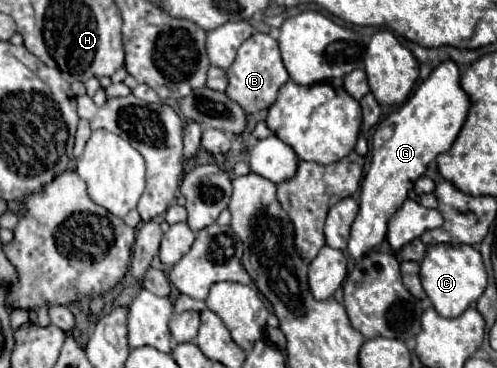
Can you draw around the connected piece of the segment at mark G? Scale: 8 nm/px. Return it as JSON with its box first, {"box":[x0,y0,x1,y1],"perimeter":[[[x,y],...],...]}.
{"box":[347,60,469,258],"perimeter":[[[445,60],[415,88],[399,110],[391,112],[377,126],[372,138],[371,168],[363,178],[359,214],[351,226],[347,252],[353,258],[365,256],[365,252],[377,248],[385,240],[389,218],[399,212],[415,180],[427,170],[427,164],[453,146],[465,124],[469,106],[469,96],[461,88],[459,66],[453,60]]]}

